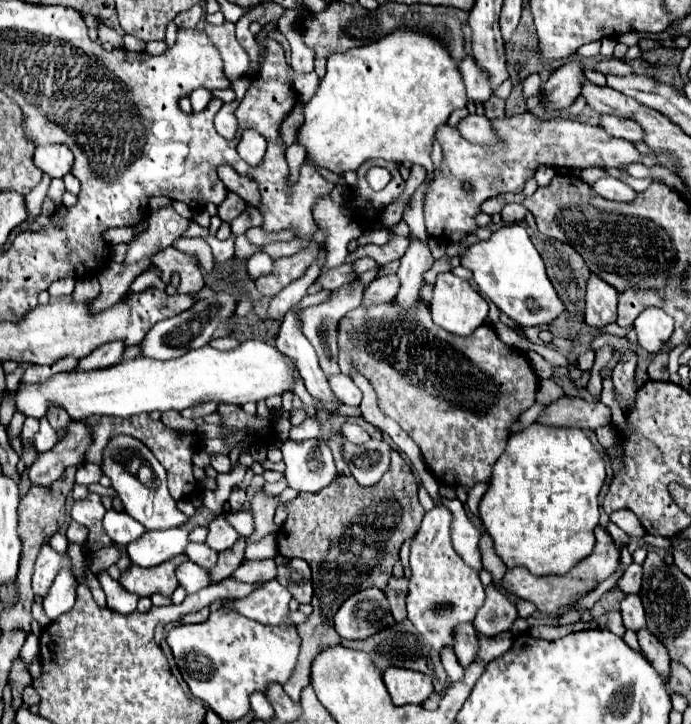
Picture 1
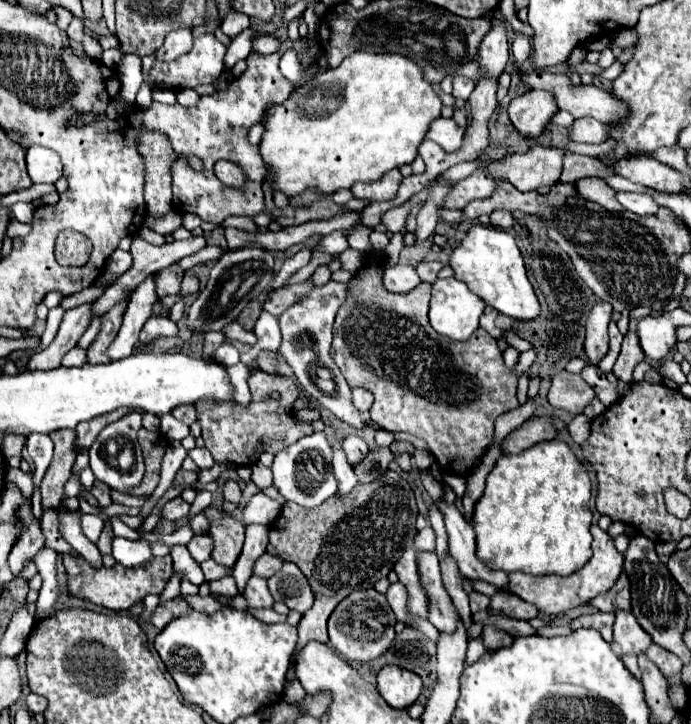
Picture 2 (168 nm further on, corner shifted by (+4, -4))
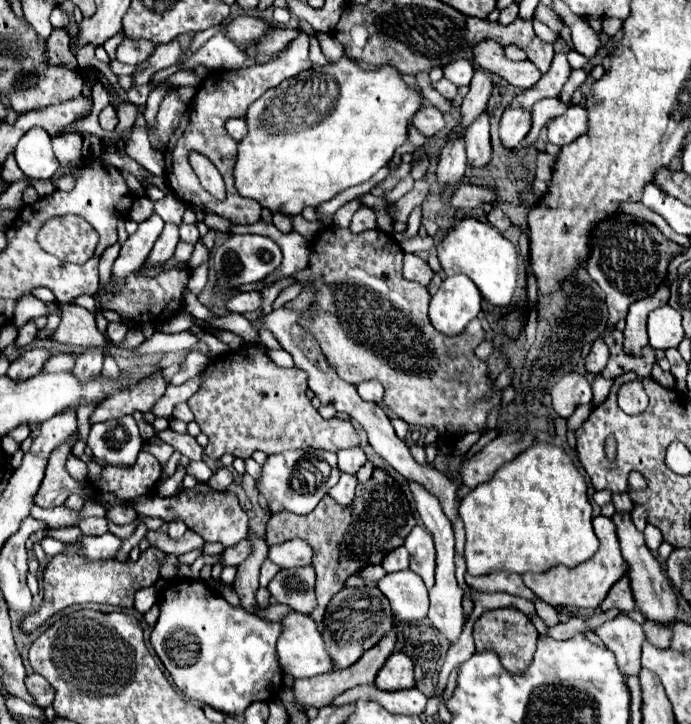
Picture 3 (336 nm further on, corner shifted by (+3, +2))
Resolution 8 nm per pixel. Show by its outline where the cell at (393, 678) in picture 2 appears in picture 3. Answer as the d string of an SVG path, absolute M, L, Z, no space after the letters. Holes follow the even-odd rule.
M394 652L380 668L376 676L376 688L386 692L396 692L396 690L408 690L414 686L416 682L414 682L412 660L402 652Z

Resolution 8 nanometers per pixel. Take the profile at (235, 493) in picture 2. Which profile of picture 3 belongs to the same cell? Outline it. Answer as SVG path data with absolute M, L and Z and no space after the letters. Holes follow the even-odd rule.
M222 466L222 468L208 480L208 486L214 488L214 490L218 490L218 492L226 492L232 482L234 482L234 474L232 474L228 468Z

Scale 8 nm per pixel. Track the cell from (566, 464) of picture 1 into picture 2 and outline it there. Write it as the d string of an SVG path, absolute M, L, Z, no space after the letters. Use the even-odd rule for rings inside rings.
M561 440L539 442L515 456L501 456L489 472L485 492L473 508L473 528L477 534L477 558L491 570L527 572L533 576L569 576L591 558L591 480L585 466Z

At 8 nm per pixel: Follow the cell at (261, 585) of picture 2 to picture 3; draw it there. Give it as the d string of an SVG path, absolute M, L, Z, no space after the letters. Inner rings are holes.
M264 560L264 564L262 564L262 572L260 572L260 586L266 588L268 582L274 578L274 574L276 574L278 570L280 570L280 568L276 568L276 564L272 564L270 560Z

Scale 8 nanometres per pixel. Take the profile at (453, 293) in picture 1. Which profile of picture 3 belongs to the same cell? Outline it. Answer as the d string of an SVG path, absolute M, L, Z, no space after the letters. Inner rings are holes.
M448 276L430 300L430 322L446 334L458 336L480 312L480 290L468 276Z

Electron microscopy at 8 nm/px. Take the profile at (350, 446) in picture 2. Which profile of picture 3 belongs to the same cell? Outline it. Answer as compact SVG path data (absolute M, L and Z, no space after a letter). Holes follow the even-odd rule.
M360 446L338 450L338 468L344 472L356 474L364 466L364 462L366 462L366 454Z

